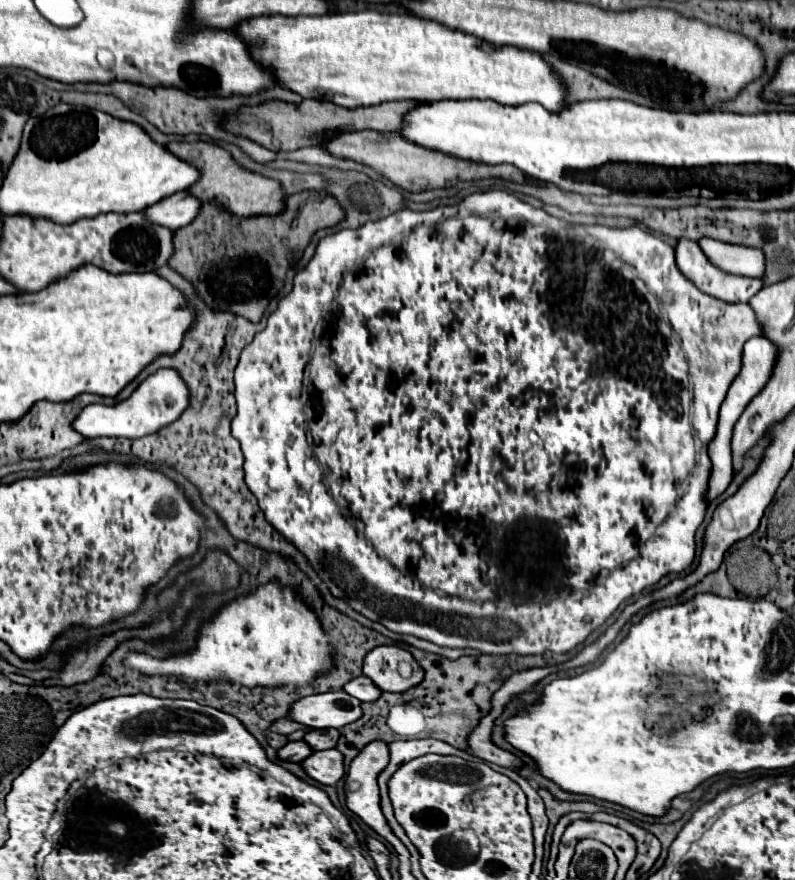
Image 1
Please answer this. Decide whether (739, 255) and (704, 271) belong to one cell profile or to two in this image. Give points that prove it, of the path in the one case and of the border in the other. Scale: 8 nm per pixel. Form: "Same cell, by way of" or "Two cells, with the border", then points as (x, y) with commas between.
Two cells, with the border (698, 242), (708, 260), (714, 266), (724, 270), (724, 272), (762, 279)

